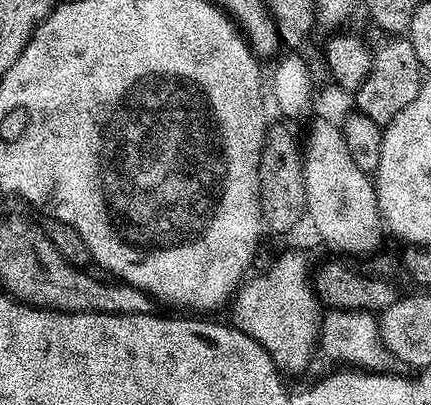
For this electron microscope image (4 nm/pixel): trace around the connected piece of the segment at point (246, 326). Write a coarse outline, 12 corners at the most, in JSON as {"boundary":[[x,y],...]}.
{"boundary":[[299,252],[234,293],[234,327],[278,368],[315,352],[321,311]]}

